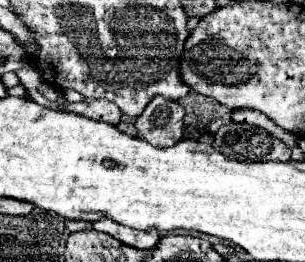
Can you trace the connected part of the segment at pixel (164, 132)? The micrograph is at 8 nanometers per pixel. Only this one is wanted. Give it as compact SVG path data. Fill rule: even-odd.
M158 95L136 119L138 137L156 147L170 147L182 139L182 119L184 109L176 101Z

